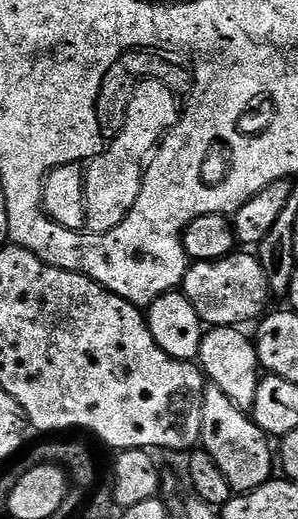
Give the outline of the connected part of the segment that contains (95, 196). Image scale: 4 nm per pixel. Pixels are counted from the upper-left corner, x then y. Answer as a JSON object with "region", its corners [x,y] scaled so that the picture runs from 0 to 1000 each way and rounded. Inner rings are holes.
{"region":[[[487,148],[470,150],[443,166],[446,187],[433,187],[433,202],[419,210],[419,233],[406,241],[406,256],[393,256],[393,264],[369,270],[342,299],[329,299],[289,316],[285,439],[302,451],[346,453],[352,447],[372,447],[456,393],[480,362],[480,341],[513,291],[513,277],[550,258],[544,249],[527,245],[527,198],[534,198],[534,171],[560,168],[564,162],[544,150],[500,148],[500,164],[487,164]]]}

